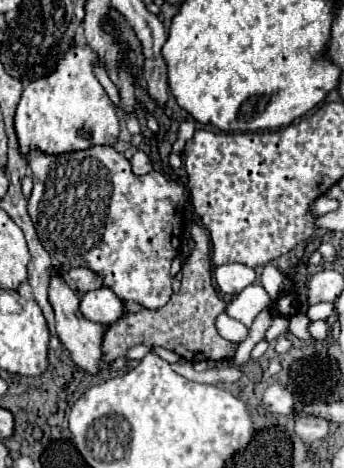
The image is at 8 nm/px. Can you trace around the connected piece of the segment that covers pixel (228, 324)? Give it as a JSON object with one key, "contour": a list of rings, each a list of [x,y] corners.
{"contour":[[[222,314],[222,317],[218,317],[218,331],[228,341],[244,341],[248,337],[248,329],[244,325],[240,325],[240,321],[228,317],[227,314]]]}

